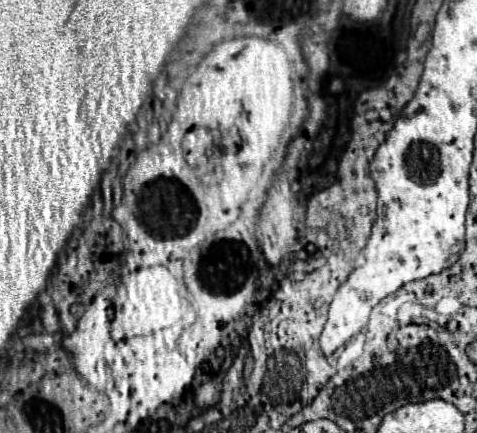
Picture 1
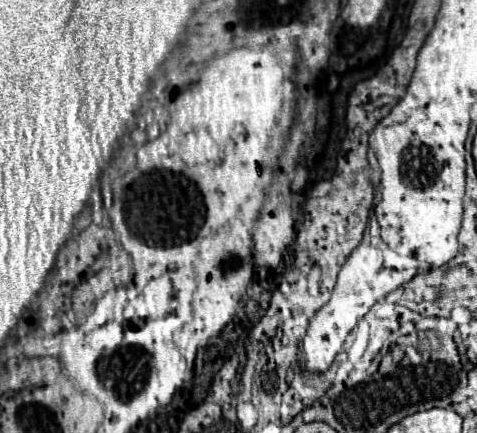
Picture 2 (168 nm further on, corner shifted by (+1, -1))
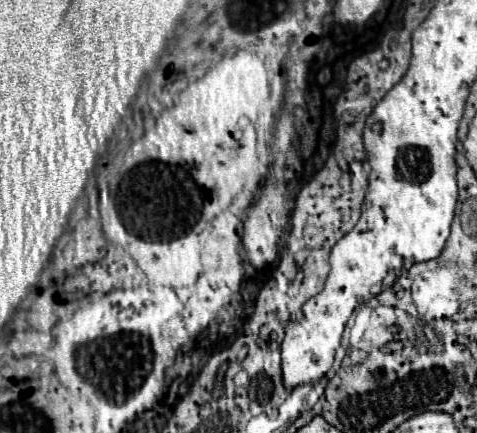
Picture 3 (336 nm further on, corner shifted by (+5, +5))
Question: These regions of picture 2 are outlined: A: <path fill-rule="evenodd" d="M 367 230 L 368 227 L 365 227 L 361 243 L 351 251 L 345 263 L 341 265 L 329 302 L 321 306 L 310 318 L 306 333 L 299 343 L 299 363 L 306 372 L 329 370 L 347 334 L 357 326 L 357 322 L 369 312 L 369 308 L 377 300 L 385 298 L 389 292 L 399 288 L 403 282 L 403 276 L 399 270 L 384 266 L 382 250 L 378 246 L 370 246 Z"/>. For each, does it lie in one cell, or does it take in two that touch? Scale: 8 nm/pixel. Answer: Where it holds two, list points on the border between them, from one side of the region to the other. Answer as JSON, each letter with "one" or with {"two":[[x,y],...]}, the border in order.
{"A":"one"}

